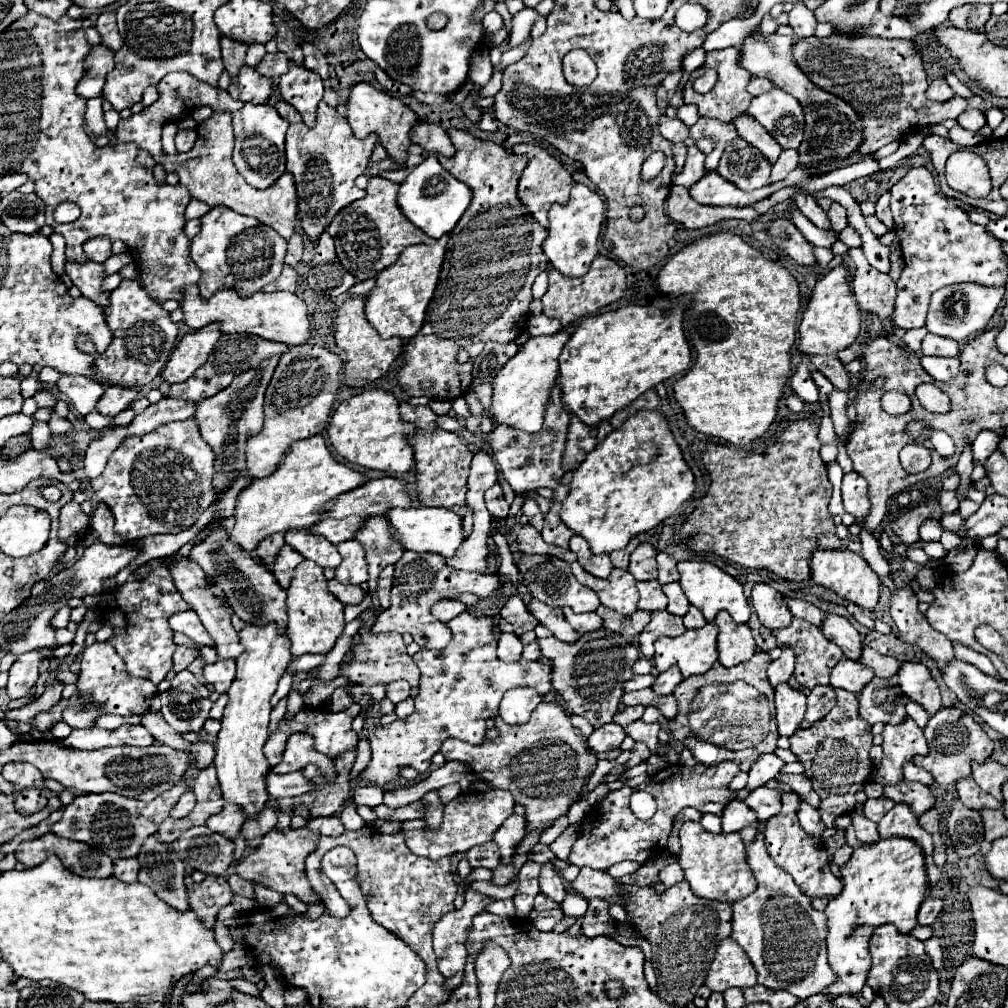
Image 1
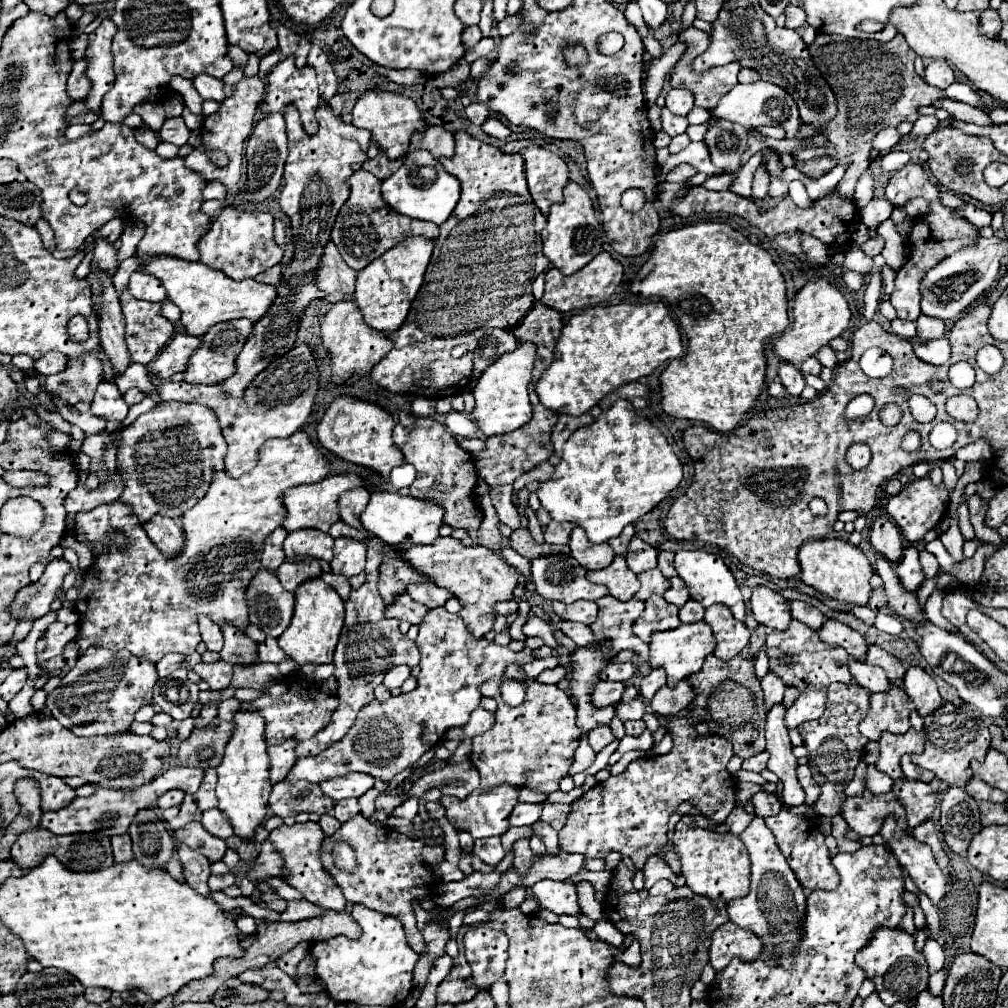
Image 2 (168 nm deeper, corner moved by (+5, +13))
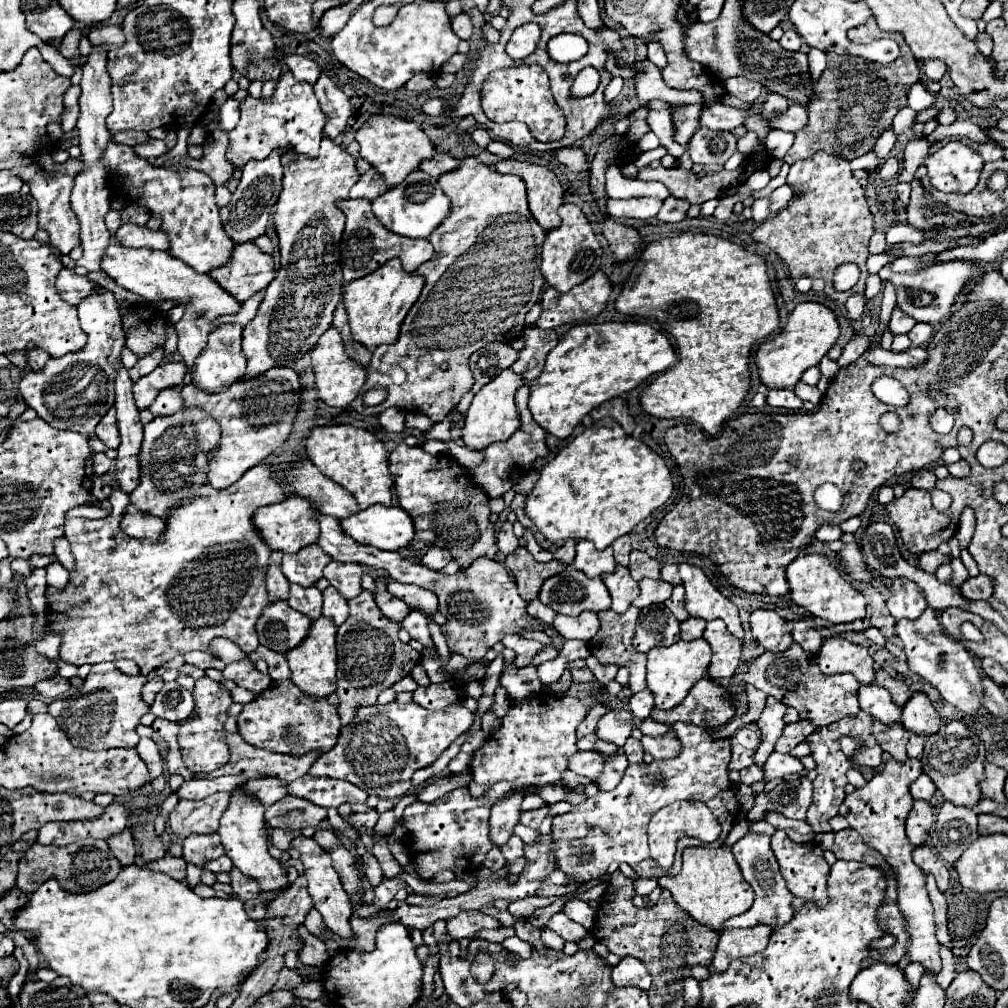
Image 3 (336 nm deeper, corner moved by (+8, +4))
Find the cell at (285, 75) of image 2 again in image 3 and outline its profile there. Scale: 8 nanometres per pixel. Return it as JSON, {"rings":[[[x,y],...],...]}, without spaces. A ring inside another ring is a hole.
{"rings":[[[285,72],[275,92],[269,100],[247,97],[241,104],[241,120],[229,132],[229,160],[243,168],[243,164],[251,158],[267,158],[273,148],[293,148],[297,154],[307,154],[315,158],[319,152],[319,142],[323,138],[325,114],[319,108],[319,102],[313,94],[313,86],[305,82],[297,82],[291,72]]]}

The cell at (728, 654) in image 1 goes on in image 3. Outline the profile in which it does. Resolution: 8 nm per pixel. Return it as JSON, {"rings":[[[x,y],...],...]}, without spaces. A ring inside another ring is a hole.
{"rings":[[[713,620],[707,622],[703,638],[709,642],[713,650],[713,658],[709,664],[709,678],[713,680],[723,680],[731,678],[741,662],[741,640],[735,638],[723,620]]]}

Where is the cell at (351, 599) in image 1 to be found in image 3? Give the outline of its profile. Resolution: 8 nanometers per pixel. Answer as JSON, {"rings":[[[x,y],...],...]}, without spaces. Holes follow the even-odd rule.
{"rings":[[[333,586],[323,590],[323,616],[333,618],[337,626],[347,620],[347,600]]]}

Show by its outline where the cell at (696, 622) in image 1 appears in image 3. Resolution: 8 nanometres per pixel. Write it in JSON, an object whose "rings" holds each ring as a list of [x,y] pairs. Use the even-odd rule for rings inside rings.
{"rings":[[[687,618],[685,622],[681,622],[681,638],[683,640],[695,640],[701,638],[705,630],[705,620],[699,618]]]}

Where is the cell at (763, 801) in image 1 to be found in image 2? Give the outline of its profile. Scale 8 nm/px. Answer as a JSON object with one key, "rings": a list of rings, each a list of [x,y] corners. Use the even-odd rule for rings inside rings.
{"rings":[[[760,791],[754,795],[754,809],[756,809],[758,817],[770,817],[782,809],[782,803],[774,793]]]}

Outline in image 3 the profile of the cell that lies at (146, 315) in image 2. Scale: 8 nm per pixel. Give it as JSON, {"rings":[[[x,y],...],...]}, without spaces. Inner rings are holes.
{"rings":[[[161,346],[161,348],[155,348],[155,352],[153,352],[153,354],[139,358],[139,360],[137,360],[137,364],[129,370],[131,380],[133,380],[133,382],[137,382],[141,376],[145,376],[145,374],[153,372],[153,370],[161,364],[161,360],[163,360],[163,352],[165,352],[165,350],[163,350],[163,346]]]}

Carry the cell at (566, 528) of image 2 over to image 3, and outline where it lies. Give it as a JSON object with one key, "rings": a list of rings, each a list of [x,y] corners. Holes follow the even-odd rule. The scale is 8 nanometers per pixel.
{"rings":[[[567,540],[561,548],[557,548],[553,552],[555,560],[563,562],[563,564],[571,564],[573,562],[573,556],[575,556],[575,540]]]}

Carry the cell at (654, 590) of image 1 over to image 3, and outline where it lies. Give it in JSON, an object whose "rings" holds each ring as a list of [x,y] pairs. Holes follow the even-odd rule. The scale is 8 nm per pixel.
{"rings":[[[641,578],[639,580],[639,588],[641,588],[641,594],[633,600],[633,606],[637,606],[637,608],[645,608],[649,604],[665,602],[671,596],[671,590],[673,590],[673,586],[667,584],[661,578],[657,578],[657,580]]]}

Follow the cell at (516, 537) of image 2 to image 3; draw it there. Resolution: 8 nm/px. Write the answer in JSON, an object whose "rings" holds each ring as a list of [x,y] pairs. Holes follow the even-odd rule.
{"rings":[[[519,546],[513,554],[509,554],[505,558],[505,566],[513,572],[515,582],[519,586],[519,594],[527,602],[537,598],[537,592],[539,592],[543,580],[565,570],[565,564],[561,564],[557,560],[551,560],[551,562],[533,560],[533,556],[529,556],[529,552],[523,546]]]}

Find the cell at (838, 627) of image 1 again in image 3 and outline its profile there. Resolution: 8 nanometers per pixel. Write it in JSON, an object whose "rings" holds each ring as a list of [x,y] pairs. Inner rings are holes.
{"rings":[[[841,636],[827,638],[817,654],[817,664],[823,674],[851,672],[861,684],[873,682],[873,658],[867,648],[847,642]]]}

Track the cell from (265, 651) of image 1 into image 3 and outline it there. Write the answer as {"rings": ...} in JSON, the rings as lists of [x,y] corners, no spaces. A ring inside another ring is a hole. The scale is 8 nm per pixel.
{"rings":[[[237,788],[237,792],[231,794],[229,808],[221,816],[221,824],[217,834],[221,836],[221,844],[225,848],[225,854],[233,860],[233,864],[247,876],[259,880],[261,890],[269,892],[279,892],[287,886],[287,874],[281,870],[281,862],[271,858],[267,848],[269,848],[269,826],[265,824],[265,808],[253,800],[245,792],[245,788]]]}

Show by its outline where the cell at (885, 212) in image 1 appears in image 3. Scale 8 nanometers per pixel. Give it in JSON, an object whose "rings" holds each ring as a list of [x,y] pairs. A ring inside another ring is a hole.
{"rings":[[[875,232],[869,240],[869,252],[871,254],[881,254],[885,250],[885,232]]]}

